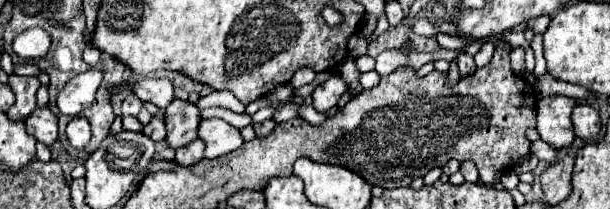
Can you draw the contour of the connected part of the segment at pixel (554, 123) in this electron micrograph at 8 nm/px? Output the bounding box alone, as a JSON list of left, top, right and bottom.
[537,96,577,148]

